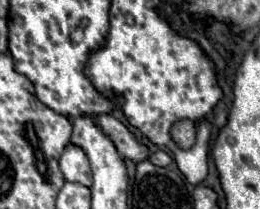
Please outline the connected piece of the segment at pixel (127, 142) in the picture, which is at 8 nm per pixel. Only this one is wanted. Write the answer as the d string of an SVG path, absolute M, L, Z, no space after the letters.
M99 116L97 124L103 128L105 134L111 136L115 148L119 150L119 154L123 154L125 158L137 162L143 162L149 158L149 148L145 144L141 144L139 140L135 140L135 136L127 130L125 124L121 124L117 118L113 116Z

